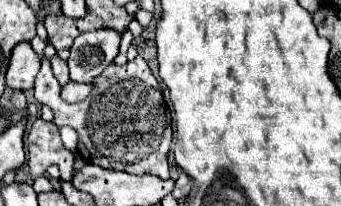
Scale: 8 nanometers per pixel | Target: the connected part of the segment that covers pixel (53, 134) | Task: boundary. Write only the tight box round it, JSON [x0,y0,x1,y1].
[27,119,73,179]

